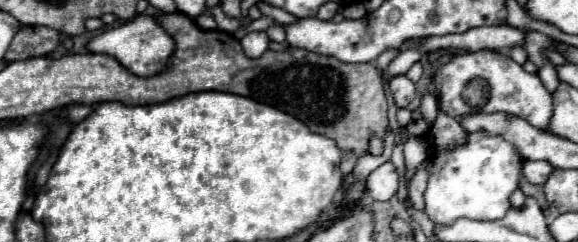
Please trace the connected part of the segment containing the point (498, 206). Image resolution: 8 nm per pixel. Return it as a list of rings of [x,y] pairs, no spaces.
[[[474,132],[466,146],[450,152],[432,150],[430,180],[424,192],[426,214],[434,224],[452,224],[458,218],[500,220],[510,208],[510,194],[522,176],[522,158],[514,146],[498,136]]]

